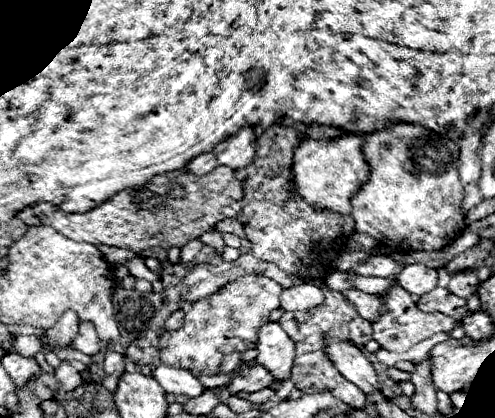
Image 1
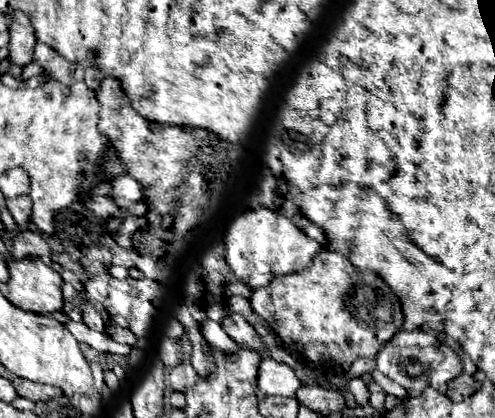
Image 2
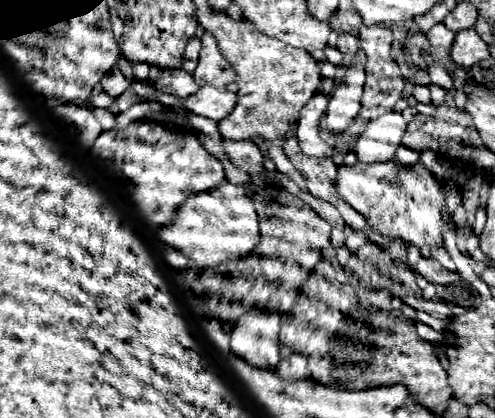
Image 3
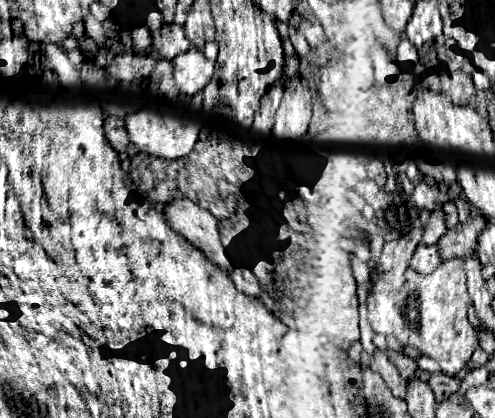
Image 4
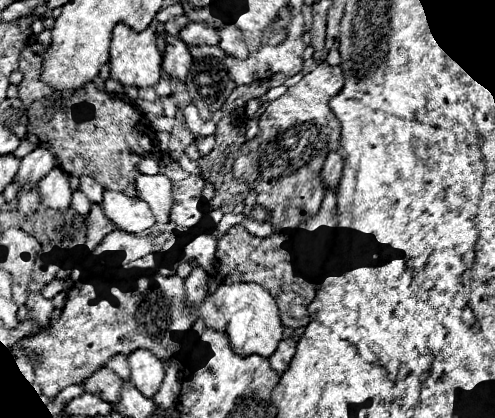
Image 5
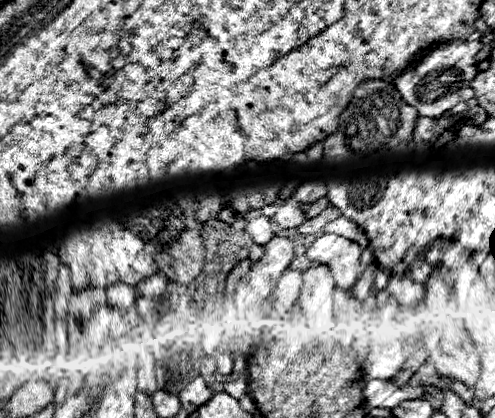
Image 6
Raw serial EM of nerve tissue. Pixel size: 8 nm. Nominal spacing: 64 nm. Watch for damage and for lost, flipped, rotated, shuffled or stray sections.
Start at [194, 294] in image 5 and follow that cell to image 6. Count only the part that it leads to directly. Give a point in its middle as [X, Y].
[311, 191]

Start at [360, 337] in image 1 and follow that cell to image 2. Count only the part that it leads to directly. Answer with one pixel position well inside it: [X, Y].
[180, 378]

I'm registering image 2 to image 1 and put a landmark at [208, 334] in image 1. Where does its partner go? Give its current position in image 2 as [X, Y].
[136, 305]

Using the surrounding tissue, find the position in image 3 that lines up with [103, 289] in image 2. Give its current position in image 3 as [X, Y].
[442, 231]

